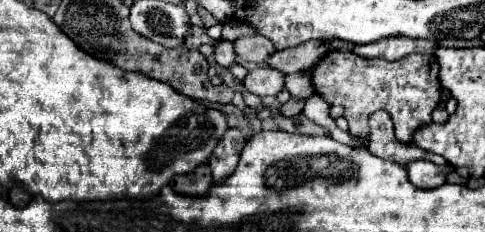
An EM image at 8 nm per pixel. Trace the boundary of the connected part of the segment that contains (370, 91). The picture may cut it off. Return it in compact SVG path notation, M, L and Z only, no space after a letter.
M330 51L312 69L312 83L330 105L344 107L352 135L368 135L368 115L386 109L394 121L396 139L408 143L412 131L432 121L432 109L440 103L442 87L438 81L438 61L434 55L412 53L400 61L364 59L352 51Z

